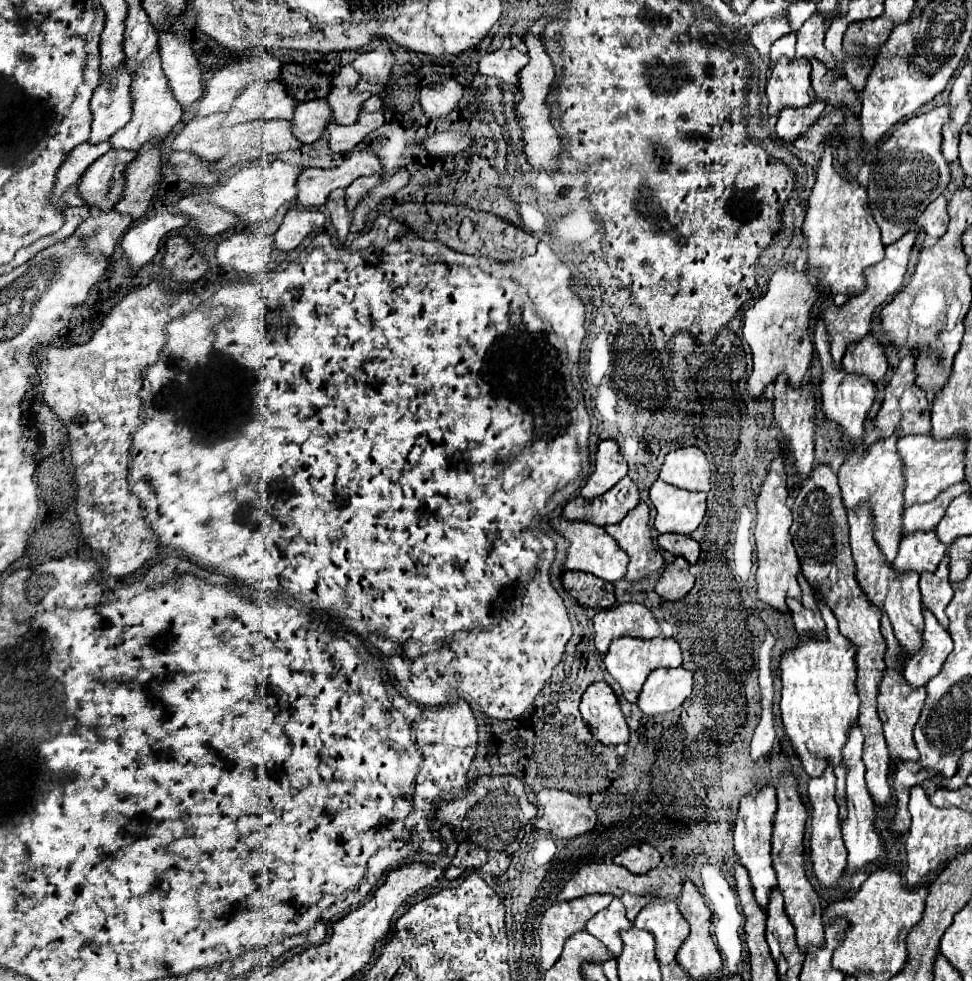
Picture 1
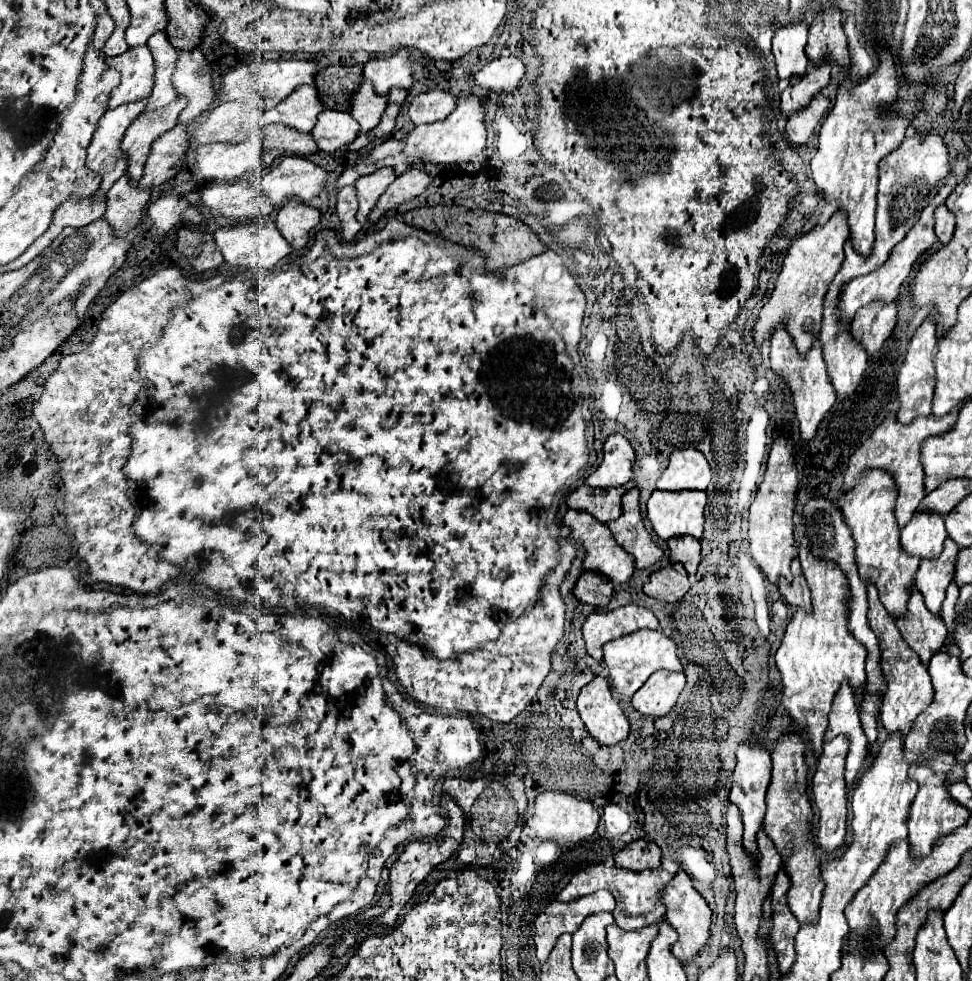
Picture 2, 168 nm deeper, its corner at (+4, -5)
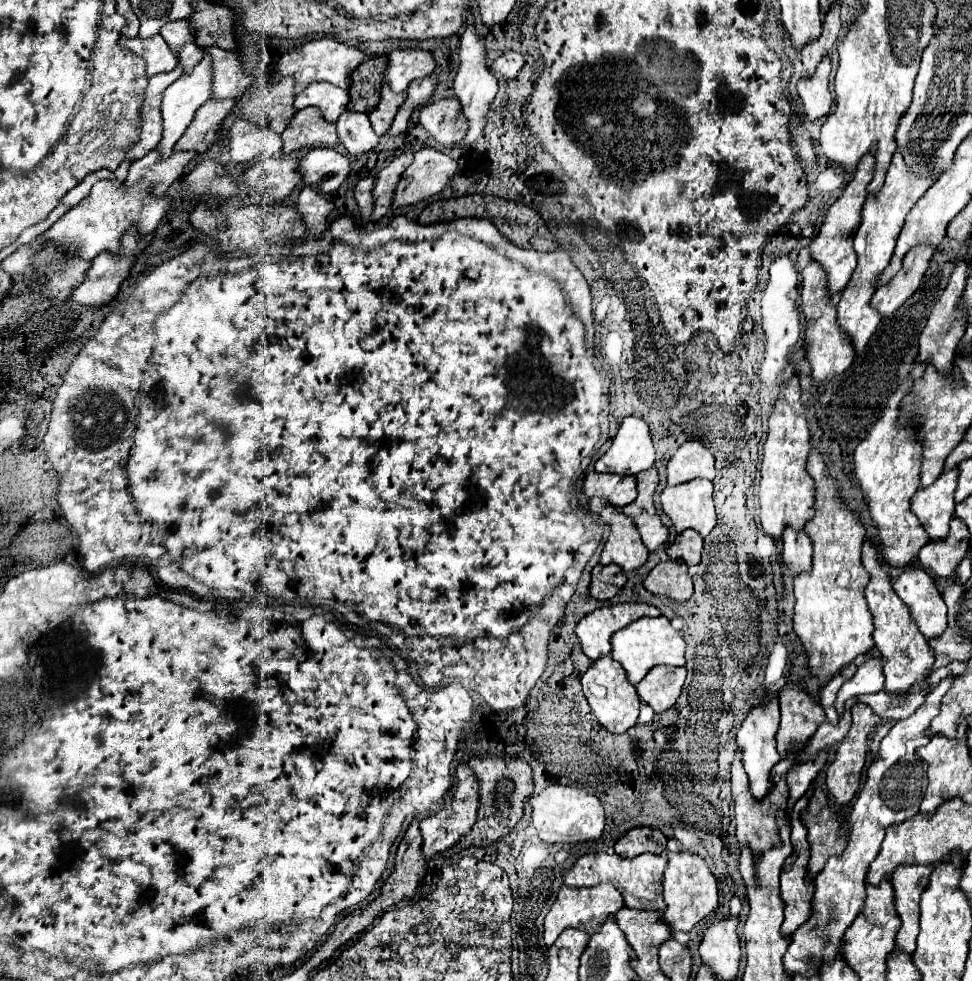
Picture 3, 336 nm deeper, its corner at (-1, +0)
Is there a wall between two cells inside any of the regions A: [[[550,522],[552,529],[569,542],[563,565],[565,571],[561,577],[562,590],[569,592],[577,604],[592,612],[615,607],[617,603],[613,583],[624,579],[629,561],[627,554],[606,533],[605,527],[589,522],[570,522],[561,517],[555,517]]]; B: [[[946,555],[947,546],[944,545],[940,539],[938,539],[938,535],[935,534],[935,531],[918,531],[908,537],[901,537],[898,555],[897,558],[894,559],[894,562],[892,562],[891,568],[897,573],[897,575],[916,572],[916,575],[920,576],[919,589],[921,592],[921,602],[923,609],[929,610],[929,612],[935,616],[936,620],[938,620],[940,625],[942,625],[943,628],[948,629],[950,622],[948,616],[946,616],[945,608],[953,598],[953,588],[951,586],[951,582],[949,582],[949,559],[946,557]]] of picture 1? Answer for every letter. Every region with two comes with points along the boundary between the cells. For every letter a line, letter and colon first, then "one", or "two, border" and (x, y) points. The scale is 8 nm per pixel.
A: two, border (565, 571), (586, 571), (597, 578), (612, 583)
B: two, border (945, 556), (933, 571), (924, 571), (919, 575)

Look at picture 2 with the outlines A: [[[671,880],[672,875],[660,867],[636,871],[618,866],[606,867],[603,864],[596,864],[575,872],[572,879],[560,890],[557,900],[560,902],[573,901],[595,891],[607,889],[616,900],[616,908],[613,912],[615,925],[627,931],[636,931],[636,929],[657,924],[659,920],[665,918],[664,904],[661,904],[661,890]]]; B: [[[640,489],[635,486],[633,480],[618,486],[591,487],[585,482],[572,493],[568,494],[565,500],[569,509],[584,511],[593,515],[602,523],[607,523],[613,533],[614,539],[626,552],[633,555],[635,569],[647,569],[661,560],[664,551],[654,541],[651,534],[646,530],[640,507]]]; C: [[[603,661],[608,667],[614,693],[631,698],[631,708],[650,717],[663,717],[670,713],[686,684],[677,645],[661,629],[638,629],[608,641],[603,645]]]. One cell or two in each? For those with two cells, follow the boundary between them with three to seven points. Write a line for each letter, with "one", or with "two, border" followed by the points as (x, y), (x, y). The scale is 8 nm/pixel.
A: one
B: two, border (634, 486), (621, 497), (622, 510), (619, 515), (607, 523)
C: two, border (682, 672), (667, 669), (656, 670), (630, 697)

